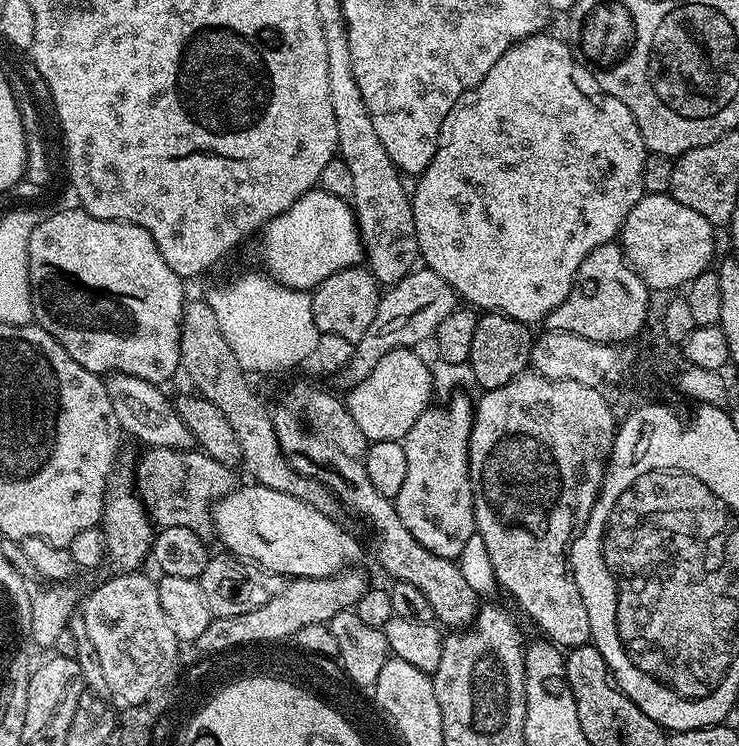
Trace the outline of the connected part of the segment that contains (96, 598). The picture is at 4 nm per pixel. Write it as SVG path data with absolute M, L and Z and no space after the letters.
M137 570L112 574L82 600L86 631L99 655L108 696L117 705L129 704L132 708L147 705L150 690L161 687L160 679L176 664L178 647L174 630L162 610L162 602L158 602L156 580L142 573Z

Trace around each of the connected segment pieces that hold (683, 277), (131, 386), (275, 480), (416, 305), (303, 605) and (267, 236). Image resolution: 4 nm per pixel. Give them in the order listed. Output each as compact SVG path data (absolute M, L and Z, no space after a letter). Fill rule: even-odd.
M668 192L647 193L640 197L634 210L626 214L626 222L620 228L618 243L624 249L624 256L634 271L642 278L642 282L653 293L672 292L675 288L683 289L692 283L698 274L709 271L712 255L716 252L717 229L702 214L690 210L690 206L682 206Z
M119 374L109 375L104 380L104 385L110 398L110 406L114 406L114 414L118 414L121 433L128 435L129 432L134 439L141 440L148 448L188 450L193 447L192 431L176 413L173 401L167 400L157 385Z
M203 299L196 300L193 304L191 301L184 309L184 322L180 328L180 362L182 372L185 372L192 379L192 384L196 387L193 389L203 396L205 400L214 402L214 406L218 406L218 410L222 410L222 414L226 414L230 426L234 426L234 436L238 438L240 443L243 467L248 467L248 472L252 475L249 477L255 483L266 486L270 490L278 490L282 494L290 494L294 498L306 502L318 512L335 513L334 510L338 508L338 504L334 499L333 493L325 488L320 481L303 476L301 472L297 472L284 457L283 452L280 450L278 434L272 425L270 408L267 408L256 397L255 390L248 385L249 377L246 375L244 367L238 362L238 358L234 358L234 350L230 350L230 342L226 342L226 338L222 334L222 326L216 321L214 310Z
M420 266L409 272L381 295L374 322L370 322L366 334L362 334L362 338L355 341L350 362L341 372L335 373L335 391L344 394L358 386L358 382L366 379L386 354L399 348L415 349L420 346L416 344L422 343L423 340L431 341L442 318L446 318L446 314L450 314L457 306L458 297L455 290L434 270Z
M356 570L337 572L326 578L292 578L285 583L282 591L266 606L258 610L250 610L246 614L237 616L217 616L198 634L194 641L194 648L200 654L219 654L240 648L244 645L263 645L265 642L284 642L295 637L298 630L311 624L327 624L334 618L334 614L355 609L358 598L367 592L370 584L364 581L364 576ZM288 636L288 639L286 639Z
M319 190L306 193L290 210L271 220L259 240L263 271L282 286L298 292L311 293L330 274L355 268L365 259L353 205Z

